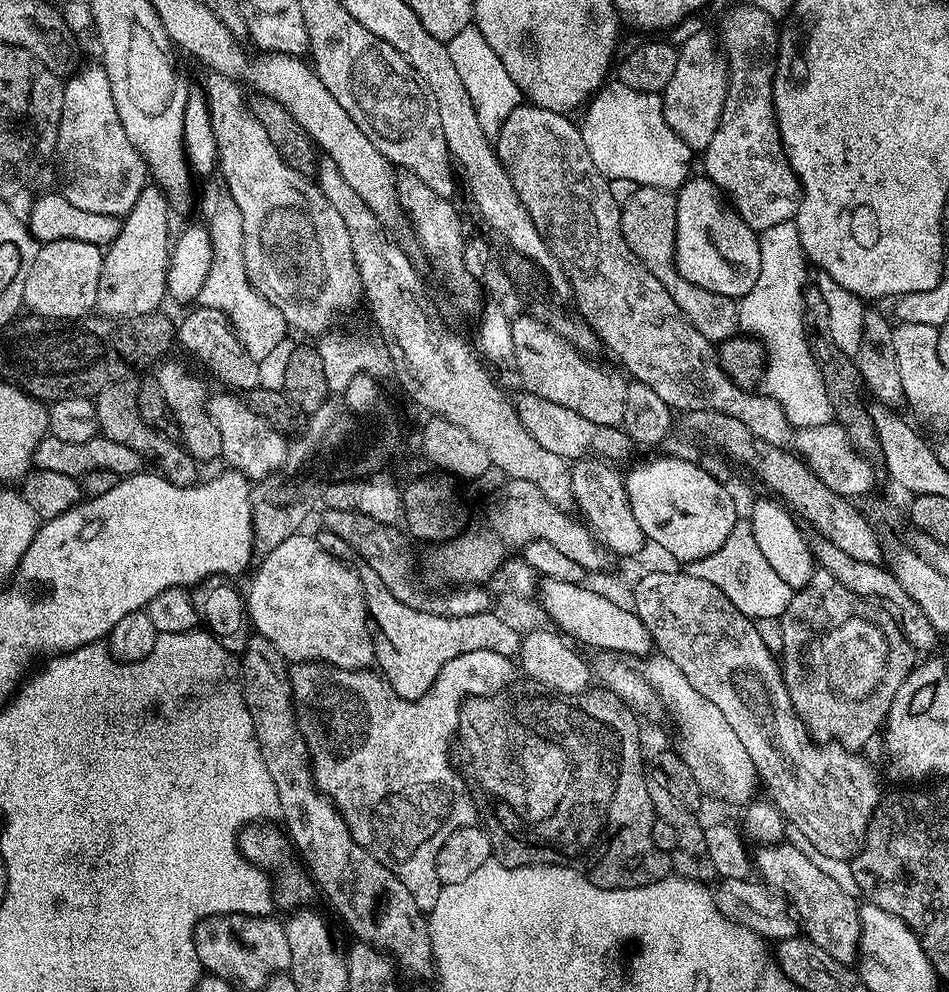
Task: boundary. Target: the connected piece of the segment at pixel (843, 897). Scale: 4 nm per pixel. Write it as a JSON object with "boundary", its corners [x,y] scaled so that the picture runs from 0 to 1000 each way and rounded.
{"boundary":[[[806,851],[798,856],[795,859],[795,875],[800,886],[828,904],[845,932],[846,943],[883,970],[897,973],[903,967],[906,954],[907,912],[904,907],[891,901],[874,882],[866,881],[835,851]]]}

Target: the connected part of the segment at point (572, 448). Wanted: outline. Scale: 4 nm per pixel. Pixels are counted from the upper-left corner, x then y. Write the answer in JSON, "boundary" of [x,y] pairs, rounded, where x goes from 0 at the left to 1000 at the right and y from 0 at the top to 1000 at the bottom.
{"boundary":[[[549,394],[547,398],[542,403],[544,417],[550,429],[554,429],[558,442],[563,442],[563,446],[567,446],[567,450],[574,454],[580,454],[600,466],[621,462],[650,466],[649,464],[665,462],[668,449],[656,430],[622,425],[622,421],[613,421],[613,417],[596,413],[596,409],[588,409],[588,405],[580,405],[561,395]]]}

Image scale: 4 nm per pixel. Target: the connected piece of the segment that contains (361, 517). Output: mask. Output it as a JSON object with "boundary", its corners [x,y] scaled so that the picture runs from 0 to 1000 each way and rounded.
{"boundary":[[[347,512],[340,518],[340,531],[345,536],[356,538],[356,542],[360,542],[360,546],[365,546],[369,554],[373,554],[375,561],[385,565],[390,575],[394,575],[394,579],[398,579],[398,583],[407,587],[407,595],[411,595],[411,599],[415,599],[419,607],[428,607],[428,611],[446,617],[483,623],[519,616],[518,601],[513,597],[515,594],[510,591],[481,591],[475,595],[464,595],[468,597],[455,597],[452,601],[445,594],[438,593],[438,560],[430,549],[431,541],[425,535],[421,537],[423,533],[418,529],[398,526],[375,514]]]}

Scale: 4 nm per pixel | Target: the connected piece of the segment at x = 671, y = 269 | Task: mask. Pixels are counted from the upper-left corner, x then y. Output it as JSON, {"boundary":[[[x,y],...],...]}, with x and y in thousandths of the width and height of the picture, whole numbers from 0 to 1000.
{"boundary":[[[671,189],[662,203],[656,203],[653,211],[655,236],[668,257],[702,288],[706,300],[714,304],[719,317],[745,343],[758,345],[777,338],[780,329],[780,313],[774,301],[742,292],[719,280],[711,266],[711,225],[714,208],[711,193],[702,190]]]}

